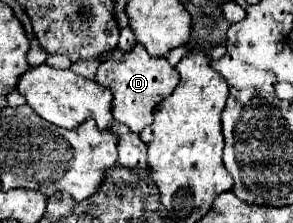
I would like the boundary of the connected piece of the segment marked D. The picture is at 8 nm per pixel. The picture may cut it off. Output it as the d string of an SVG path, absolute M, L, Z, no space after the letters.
M135 46L133 52L109 52L109 58L99 64L95 82L107 86L113 92L113 116L117 122L129 126L131 132L139 134L145 126L153 122L153 110L155 106L175 90L179 84L177 70L165 60L165 58L153 58L143 50L143 46Z

